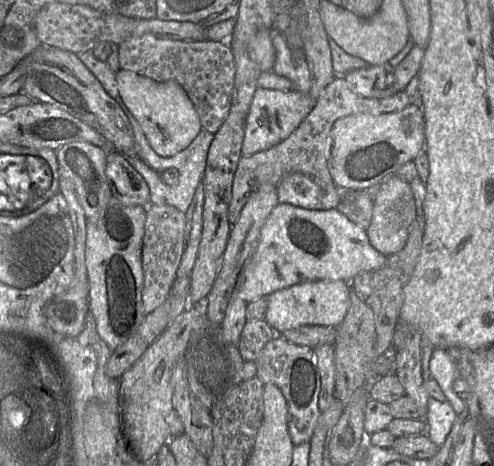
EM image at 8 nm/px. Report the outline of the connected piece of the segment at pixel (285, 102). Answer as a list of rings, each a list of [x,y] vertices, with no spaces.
[[[257,88],[246,118],[242,156],[267,150],[285,140],[310,113],[315,101],[309,94],[294,89],[287,91]]]

